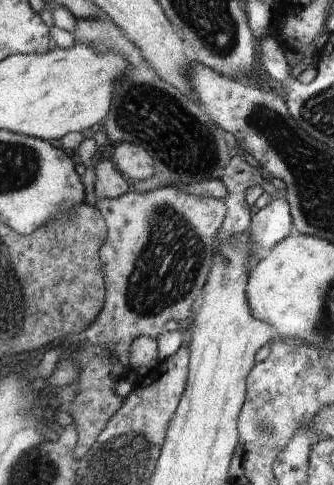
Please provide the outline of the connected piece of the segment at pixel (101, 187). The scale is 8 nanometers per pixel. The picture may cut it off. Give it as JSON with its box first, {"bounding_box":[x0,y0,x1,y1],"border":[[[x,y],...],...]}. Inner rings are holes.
{"bounding_box":[94,160,129,198],"border":[[[101,160],[94,167],[96,198],[119,198],[129,190],[129,180],[115,168],[111,160]]]}

